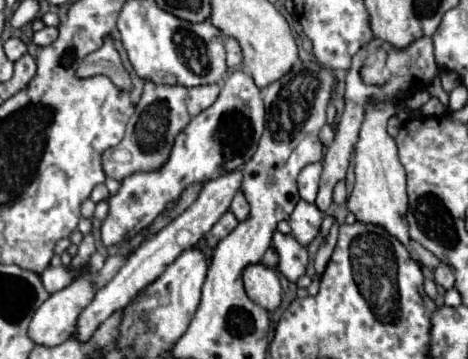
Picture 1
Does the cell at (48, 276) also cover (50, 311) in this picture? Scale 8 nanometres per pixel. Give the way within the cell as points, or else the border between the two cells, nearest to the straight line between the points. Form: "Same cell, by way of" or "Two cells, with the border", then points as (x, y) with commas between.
Two cells, with the border (49, 294), (57, 293), (58, 291), (61, 291), (62, 289), (68, 287), (68, 285), (70, 285), (75, 280), (78, 272)

